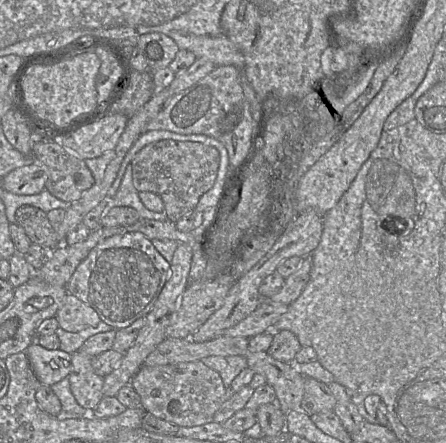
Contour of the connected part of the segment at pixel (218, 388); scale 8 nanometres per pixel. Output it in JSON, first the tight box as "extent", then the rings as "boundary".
{"extent":[129,360,227,427],"boundary":[[[201,360],[157,366],[142,366],[129,383],[140,396],[141,407],[155,417],[179,427],[193,427],[213,422],[213,417],[226,401],[227,387],[220,373],[206,366]]]}

